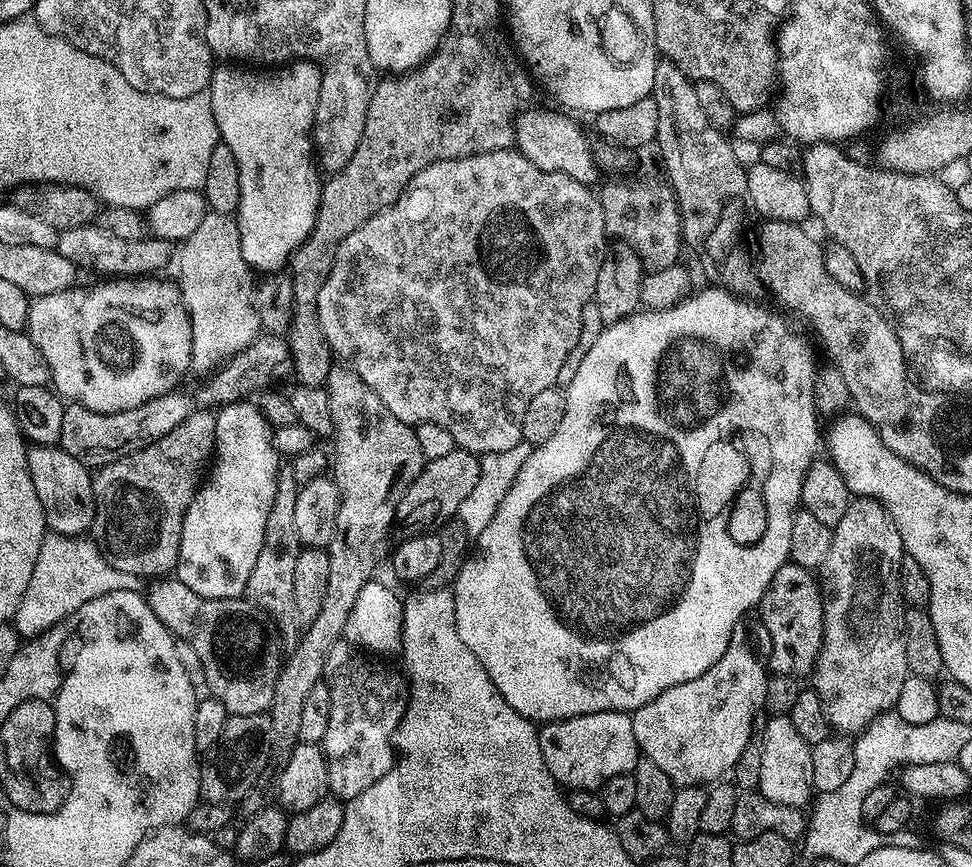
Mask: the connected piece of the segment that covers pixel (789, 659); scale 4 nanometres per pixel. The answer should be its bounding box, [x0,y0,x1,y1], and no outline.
[759,564,824,677]

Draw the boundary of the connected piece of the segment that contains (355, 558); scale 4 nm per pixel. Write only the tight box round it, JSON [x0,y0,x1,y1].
[266,366,426,778]

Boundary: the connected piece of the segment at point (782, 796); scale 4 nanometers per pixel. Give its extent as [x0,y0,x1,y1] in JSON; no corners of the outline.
[757,716,813,809]

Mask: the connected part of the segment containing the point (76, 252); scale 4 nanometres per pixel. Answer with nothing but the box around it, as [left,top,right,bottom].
[55,226,174,278]

